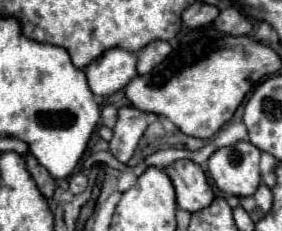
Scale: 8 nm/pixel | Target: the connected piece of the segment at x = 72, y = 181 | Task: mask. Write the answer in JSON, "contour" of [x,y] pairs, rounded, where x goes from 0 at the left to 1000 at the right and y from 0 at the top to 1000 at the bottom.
{"contour":[[[266,745],[266,753],[245,762],[245,823],[252,823],[259,840],[294,831],[301,814],[309,814],[309,771],[301,771],[287,745]]]}

